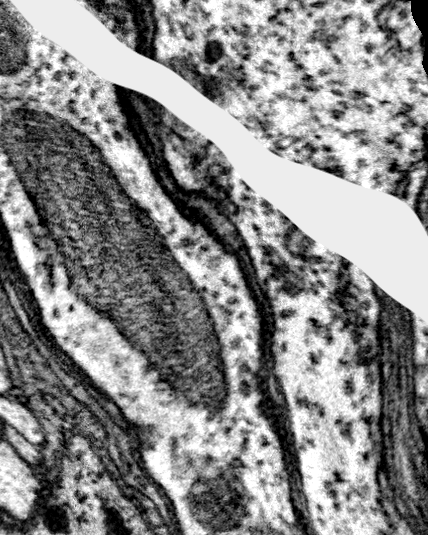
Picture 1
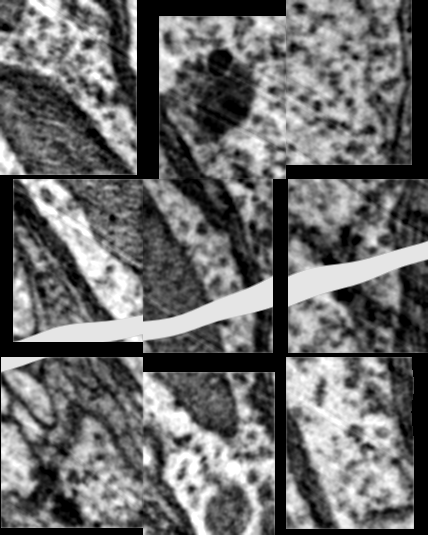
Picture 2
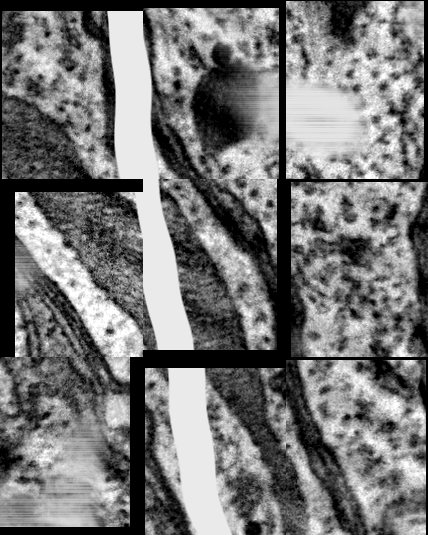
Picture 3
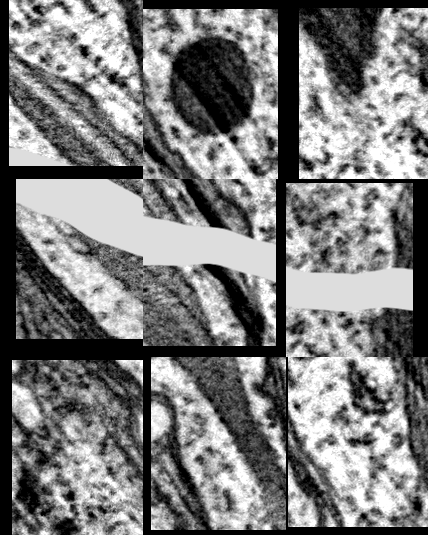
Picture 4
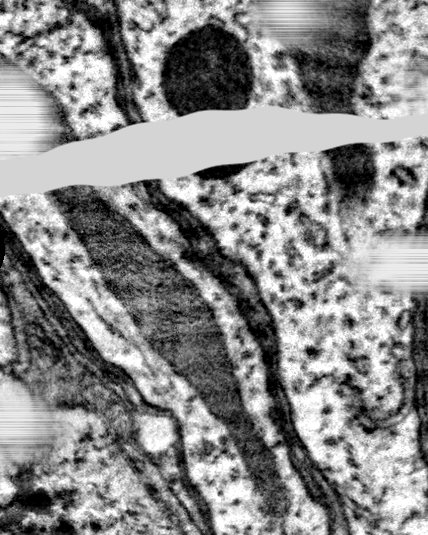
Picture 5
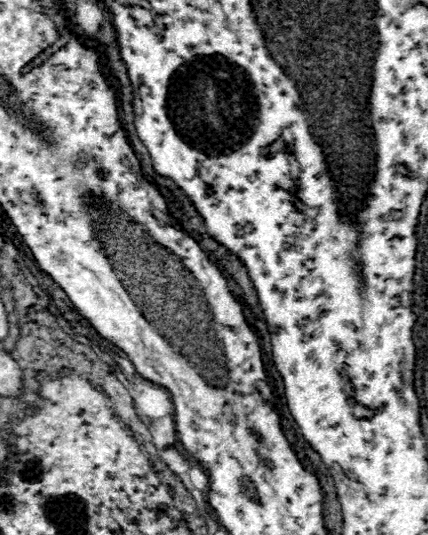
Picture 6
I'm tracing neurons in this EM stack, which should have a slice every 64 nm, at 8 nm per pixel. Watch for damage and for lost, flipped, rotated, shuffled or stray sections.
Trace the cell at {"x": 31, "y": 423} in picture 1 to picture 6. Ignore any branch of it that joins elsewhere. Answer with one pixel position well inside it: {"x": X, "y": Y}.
{"x": 7, "y": 377}

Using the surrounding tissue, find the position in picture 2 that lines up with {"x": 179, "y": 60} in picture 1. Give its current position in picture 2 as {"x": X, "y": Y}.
{"x": 183, "y": 75}

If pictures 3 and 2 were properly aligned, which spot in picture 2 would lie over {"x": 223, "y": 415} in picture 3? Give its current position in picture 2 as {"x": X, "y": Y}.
{"x": 200, "y": 441}

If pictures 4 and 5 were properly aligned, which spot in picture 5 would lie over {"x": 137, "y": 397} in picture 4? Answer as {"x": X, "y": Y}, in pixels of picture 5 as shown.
{"x": 136, "y": 404}

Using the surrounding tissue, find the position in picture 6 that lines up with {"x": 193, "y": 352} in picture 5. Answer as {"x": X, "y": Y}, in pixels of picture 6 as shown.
{"x": 188, "y": 329}

